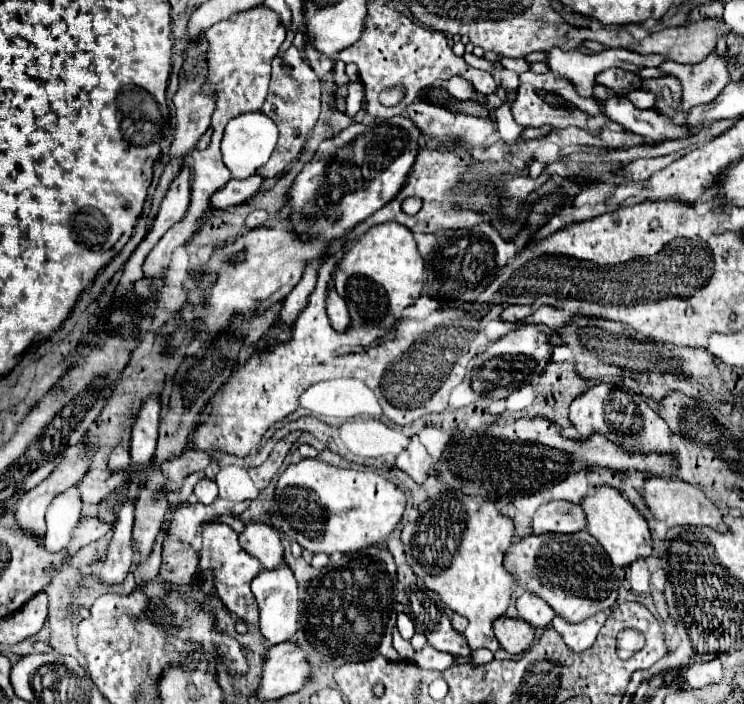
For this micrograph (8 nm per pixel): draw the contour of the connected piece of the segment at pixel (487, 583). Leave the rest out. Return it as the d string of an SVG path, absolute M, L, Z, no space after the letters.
M444 492L442 496L424 500L418 506L418 520L402 528L400 538L406 552L406 562L412 566L416 574L422 574L426 588L434 590L448 608L468 618L470 624L464 630L464 636L472 652L480 648L488 648L490 652L496 652L500 648L492 632L492 620L496 620L506 612L512 596L514 578L502 566L506 548L510 546L512 536L514 536L514 524L508 516L502 516L492 502L476 502L470 496L464 496L462 492L454 492L454 494Z

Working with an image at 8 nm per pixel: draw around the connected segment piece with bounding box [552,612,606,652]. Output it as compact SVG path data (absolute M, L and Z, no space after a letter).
M600 612L598 616L590 616L584 622L578 622L578 624L570 624L562 618L554 618L552 626L564 638L564 642L570 650L582 652L582 650L588 650L590 644L594 644L594 640L596 640L600 628L604 626L604 622L606 622L606 614Z

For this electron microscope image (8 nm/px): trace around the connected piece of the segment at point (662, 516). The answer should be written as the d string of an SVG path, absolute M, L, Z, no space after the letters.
M648 478L644 482L644 500L656 520L664 520L670 528L672 526L710 526L718 532L726 530L722 522L720 510L706 498L706 494L694 488L688 482L670 480L670 478Z

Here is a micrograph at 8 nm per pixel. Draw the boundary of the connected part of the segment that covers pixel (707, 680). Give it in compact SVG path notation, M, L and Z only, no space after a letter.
M714 658L710 662L696 662L696 664L690 664L688 670L686 670L686 676L684 680L692 686L692 688L704 688L712 682L718 682L722 678L722 666L720 666L720 660Z

